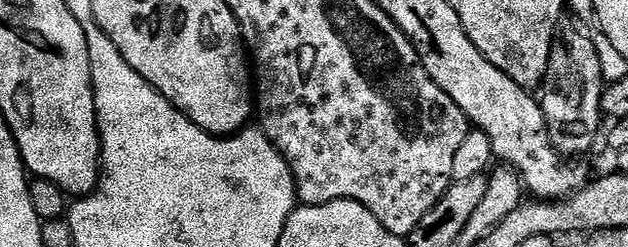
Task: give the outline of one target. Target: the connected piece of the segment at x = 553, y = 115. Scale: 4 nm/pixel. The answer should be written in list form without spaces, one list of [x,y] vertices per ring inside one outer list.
[[[563,17],[553,34],[551,45],[551,57],[547,61],[547,73],[539,84],[539,102],[543,109],[543,117],[547,125],[547,133],[551,145],[562,157],[585,157],[593,147],[593,142],[602,134],[601,119],[601,97],[605,93],[606,81],[599,65],[599,53],[595,53],[593,44],[594,32],[588,31],[586,24],[576,17]]]

